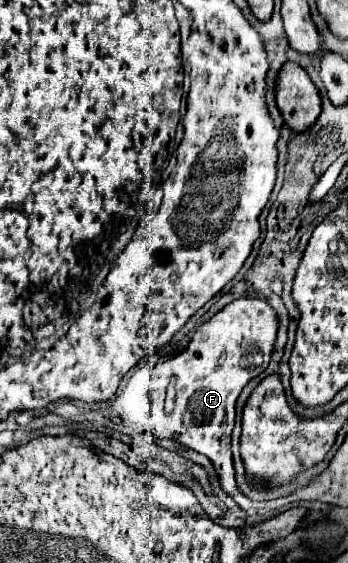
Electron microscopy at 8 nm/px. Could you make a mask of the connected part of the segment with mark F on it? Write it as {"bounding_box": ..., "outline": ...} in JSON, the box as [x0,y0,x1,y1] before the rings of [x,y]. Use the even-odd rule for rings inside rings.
{"bounding_box":[150,299,276,509],"outline":[[[236,299],[230,305],[226,305],[222,311],[218,311],[208,323],[200,325],[194,339],[190,341],[190,345],[176,355],[170,361],[164,361],[160,365],[156,365],[154,375],[168,375],[168,383],[174,381],[174,408],[173,410],[167,409],[166,405],[169,404],[169,387],[166,391],[165,411],[164,413],[164,397],[162,393],[156,393],[156,397],[152,399],[152,415],[150,415],[150,431],[156,437],[164,437],[164,439],[172,439],[188,449],[194,449],[202,455],[206,455],[220,479],[220,485],[224,489],[226,495],[230,495],[240,509],[250,509],[256,507],[258,503],[246,499],[234,481],[234,467],[232,467],[232,453],[230,453],[230,433],[234,429],[234,419],[236,419],[236,399],[240,395],[240,391],[244,389],[244,385],[254,379],[258,373],[262,373],[270,361],[272,355],[272,345],[276,341],[276,313],[274,309],[262,301],[262,299]]]}

